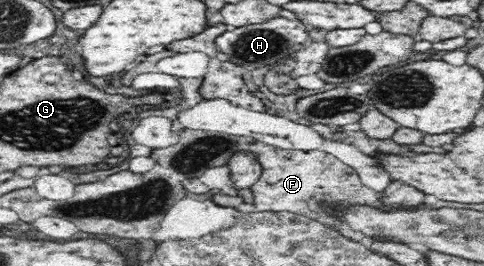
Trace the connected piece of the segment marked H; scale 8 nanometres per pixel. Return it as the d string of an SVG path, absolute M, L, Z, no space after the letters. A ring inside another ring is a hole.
M276 16L262 24L248 24L240 28L228 28L215 39L215 44L220 52L228 55L234 64L247 69L255 67L271 67L287 60L292 53L304 50L310 44L311 38L302 21L289 20Z

